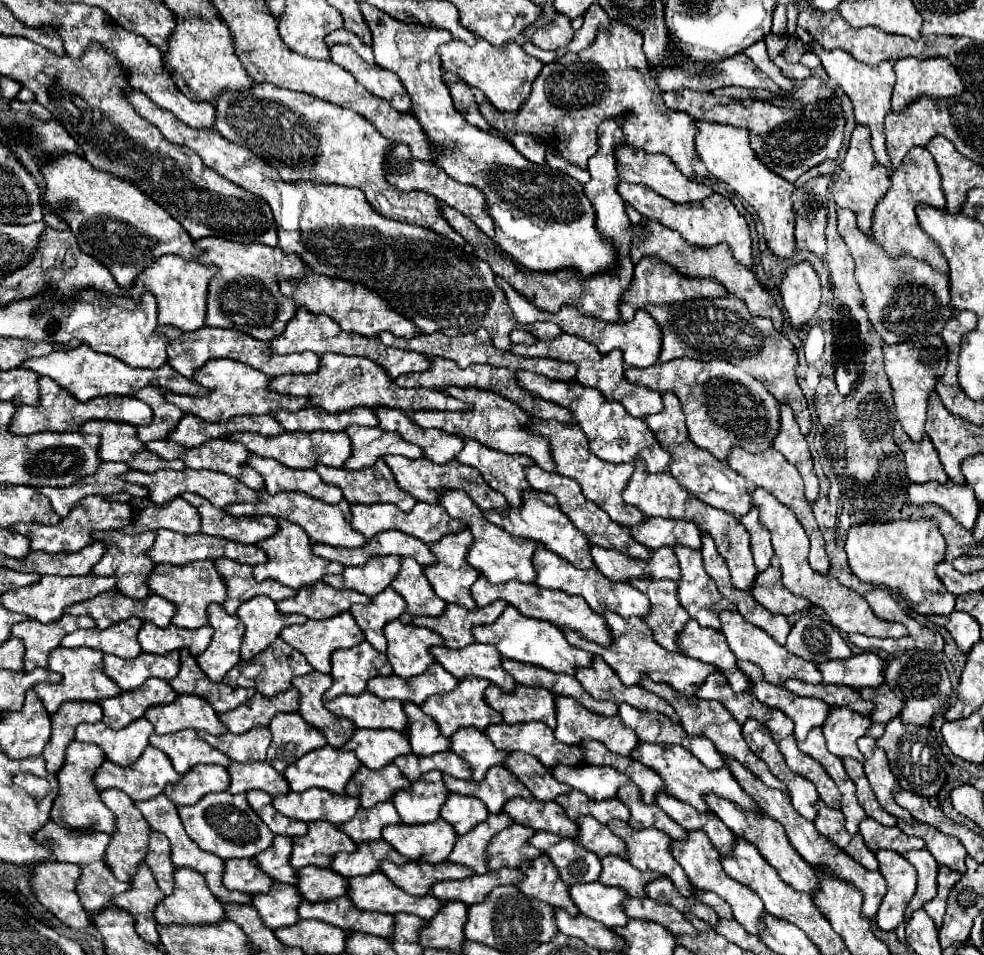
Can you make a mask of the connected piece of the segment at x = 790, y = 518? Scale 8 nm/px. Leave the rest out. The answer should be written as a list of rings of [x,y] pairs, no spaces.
[[[762,488],[752,490],[752,498],[754,498],[754,504],[760,508],[760,522],[772,534],[774,554],[780,558],[782,582],[792,594],[804,596],[814,606],[820,606],[830,616],[830,622],[842,632],[848,632],[848,634],[858,632],[858,634],[876,636],[876,638],[900,638],[900,636],[906,636],[906,628],[902,624],[886,622],[886,620],[876,618],[876,614],[870,610],[868,602],[864,600],[864,596],[860,596],[854,590],[842,586],[834,576],[822,576],[822,574],[818,574],[818,572],[814,572],[810,568],[810,564],[808,564],[808,546],[810,546],[808,536],[806,536],[804,528],[800,526],[800,522],[794,518],[794,512],[790,508],[780,504],[770,492],[766,492]]]

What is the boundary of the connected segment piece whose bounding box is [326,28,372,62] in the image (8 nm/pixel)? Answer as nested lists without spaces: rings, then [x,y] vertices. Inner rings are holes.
[[[344,28],[330,32],[330,34],[326,36],[326,44],[328,44],[328,46],[334,46],[334,44],[348,44],[348,46],[352,46],[358,54],[362,54],[362,58],[364,58],[366,62],[372,62],[372,54],[370,54],[370,50],[366,50],[366,46],[362,46],[360,40],[358,40],[354,34],[346,32]]]

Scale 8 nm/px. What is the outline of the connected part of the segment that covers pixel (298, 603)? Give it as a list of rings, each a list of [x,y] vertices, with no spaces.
[[[316,582],[314,586],[298,590],[296,598],[276,602],[276,606],[282,614],[302,614],[310,620],[324,620],[350,610],[356,602],[368,604],[370,598],[356,590],[334,590],[326,582]]]

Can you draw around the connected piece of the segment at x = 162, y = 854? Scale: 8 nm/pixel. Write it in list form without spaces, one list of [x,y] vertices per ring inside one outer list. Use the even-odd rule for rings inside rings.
[[[154,832],[150,834],[150,852],[144,860],[148,864],[148,868],[152,870],[160,890],[168,896],[172,894],[172,886],[174,886],[174,866],[172,866],[172,854],[170,854],[170,846],[168,846],[168,838],[164,838],[164,834]]]

